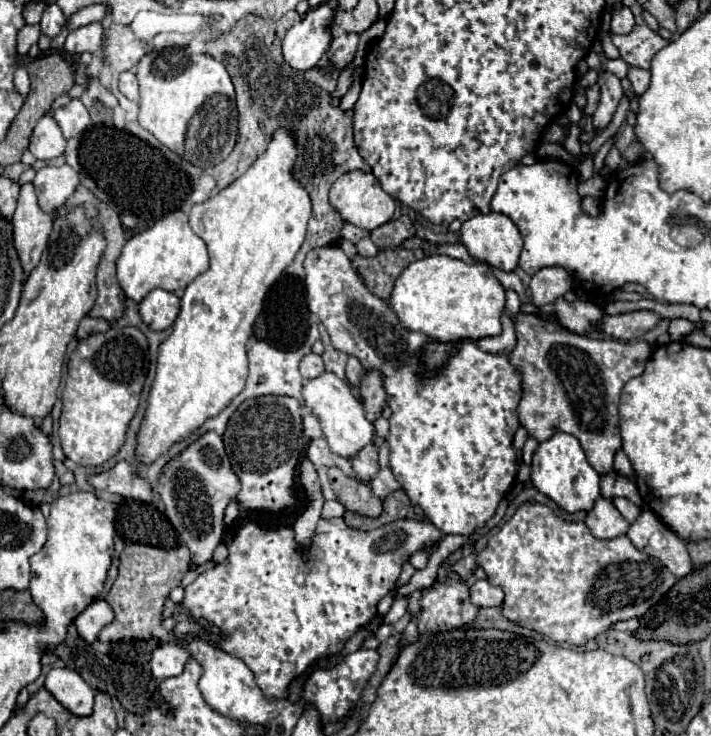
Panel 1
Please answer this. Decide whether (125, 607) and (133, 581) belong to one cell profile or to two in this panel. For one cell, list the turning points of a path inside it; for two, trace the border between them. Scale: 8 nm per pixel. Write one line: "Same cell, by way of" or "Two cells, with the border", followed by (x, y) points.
Same cell, by way of (133, 595)

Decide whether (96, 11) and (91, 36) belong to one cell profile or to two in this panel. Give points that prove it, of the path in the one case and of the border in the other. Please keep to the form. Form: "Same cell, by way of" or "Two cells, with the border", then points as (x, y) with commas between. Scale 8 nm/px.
Two cells, with the border (71, 30), (76, 30), (77, 28), (82, 28), (88, 26), (89, 24), (94, 24), (97, 22), (104, 22)

